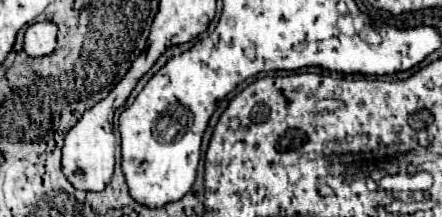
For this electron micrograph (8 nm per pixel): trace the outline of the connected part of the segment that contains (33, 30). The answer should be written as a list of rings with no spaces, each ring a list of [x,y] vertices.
[[[35,22],[27,28],[23,50],[29,56],[45,56],[55,50],[57,42],[57,26],[53,22]]]

